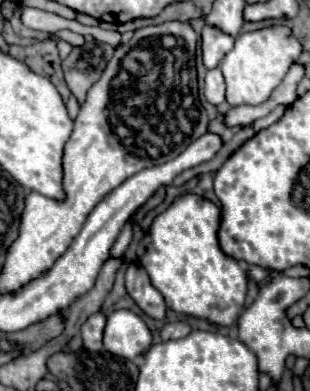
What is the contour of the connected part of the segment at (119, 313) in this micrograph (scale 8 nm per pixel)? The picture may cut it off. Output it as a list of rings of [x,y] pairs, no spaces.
[[[114,310],[106,318],[104,348],[126,360],[134,360],[152,344],[152,334],[142,318],[130,310]]]

